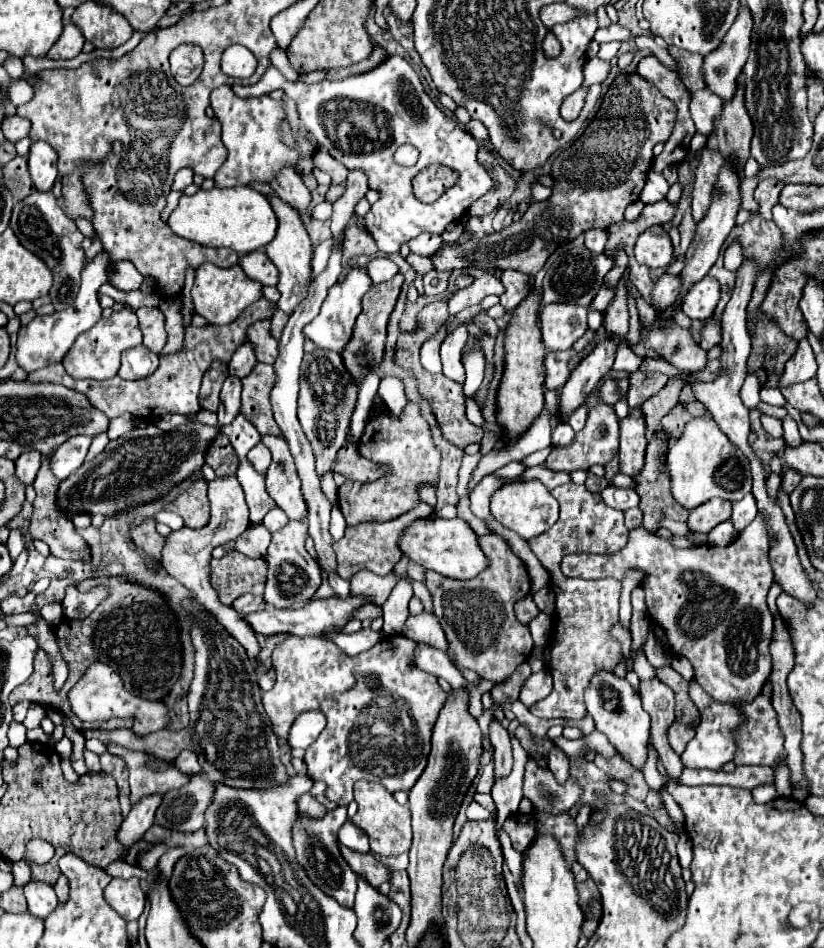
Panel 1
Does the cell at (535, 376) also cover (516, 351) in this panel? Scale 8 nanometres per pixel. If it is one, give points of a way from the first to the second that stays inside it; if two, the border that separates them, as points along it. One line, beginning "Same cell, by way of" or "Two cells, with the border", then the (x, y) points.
Same cell, by way of (517, 369)

